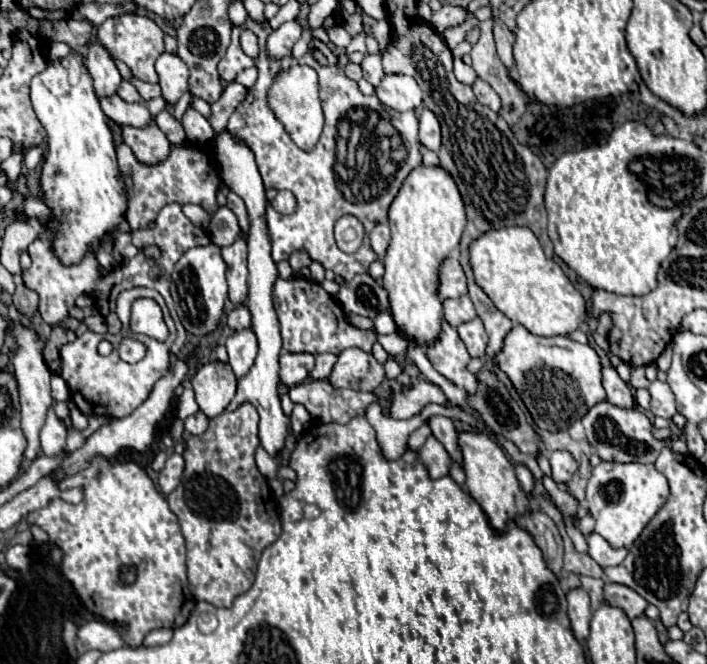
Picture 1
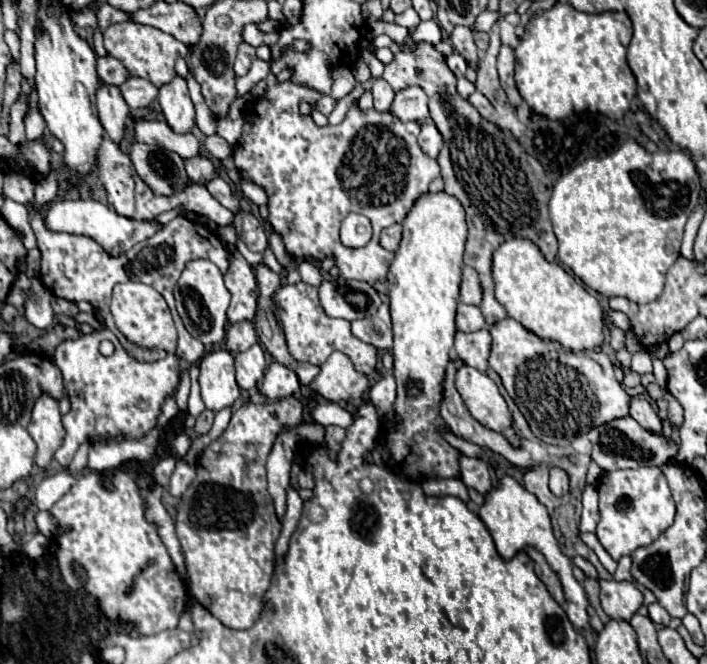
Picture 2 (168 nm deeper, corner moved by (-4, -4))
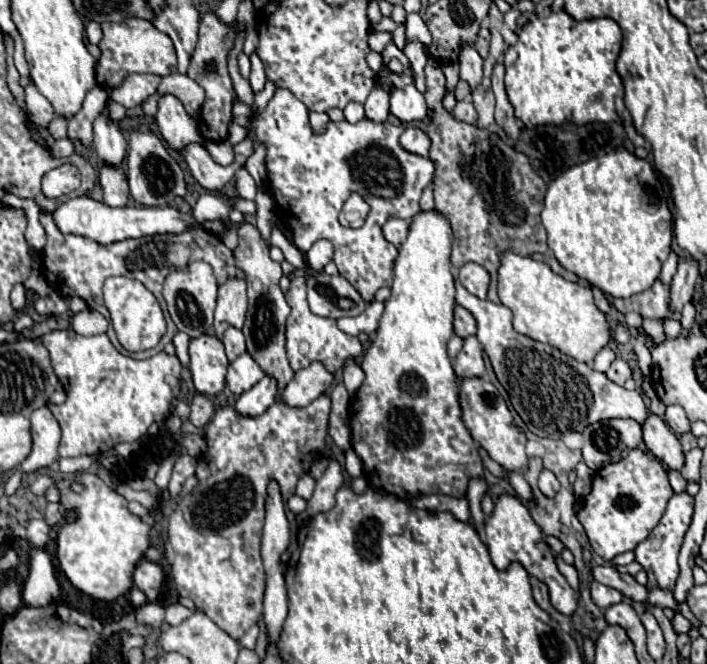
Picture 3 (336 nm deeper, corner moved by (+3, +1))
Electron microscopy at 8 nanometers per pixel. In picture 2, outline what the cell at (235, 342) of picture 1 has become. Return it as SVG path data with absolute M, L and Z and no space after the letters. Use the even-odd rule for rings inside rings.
M259 344L251 346L247 352L235 354L235 368L237 368L237 384L243 390L255 388L257 382L263 378L265 372L265 352Z

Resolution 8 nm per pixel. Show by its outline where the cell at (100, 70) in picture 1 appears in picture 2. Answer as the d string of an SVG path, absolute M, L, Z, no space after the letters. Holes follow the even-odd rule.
M101 84L101 88L97 90L97 108L99 108L99 120L105 134L115 144L119 144L123 140L125 120L129 116L129 106L123 102L119 88Z

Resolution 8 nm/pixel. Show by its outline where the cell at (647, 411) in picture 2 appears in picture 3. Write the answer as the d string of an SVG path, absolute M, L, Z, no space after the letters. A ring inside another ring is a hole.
M648 413L648 421L642 425L644 431L644 443L646 447L664 459L670 469L680 469L684 465L684 453L678 437L672 433L672 429L654 413Z

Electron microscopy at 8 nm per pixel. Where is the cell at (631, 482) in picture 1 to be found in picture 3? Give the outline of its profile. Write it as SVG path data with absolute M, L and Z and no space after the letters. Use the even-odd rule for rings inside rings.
M634 449L626 459L596 471L592 491L582 501L582 509L578 511L578 519L586 529L592 551L610 561L624 551L636 549L636 545L658 525L672 493L668 473L640 449Z

